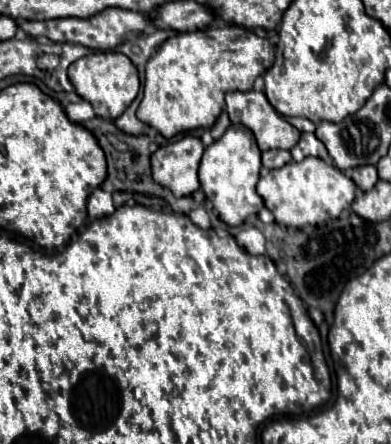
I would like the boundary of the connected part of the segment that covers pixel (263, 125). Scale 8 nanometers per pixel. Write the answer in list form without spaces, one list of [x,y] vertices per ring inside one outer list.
[[[228,92],[226,112],[232,124],[242,124],[254,134],[260,150],[290,150],[300,140],[300,132],[270,106],[264,92]]]

